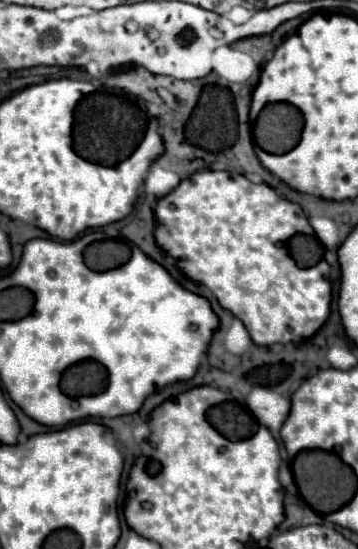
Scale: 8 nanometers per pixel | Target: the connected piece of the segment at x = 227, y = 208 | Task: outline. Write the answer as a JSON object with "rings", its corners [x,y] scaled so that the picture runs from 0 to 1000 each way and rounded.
{"rings":[[[584,310],[584,313],[550,313],[517,328],[506,328],[506,335],[472,350],[466,357],[455,357],[444,368],[439,368],[439,379],[433,379],[433,390],[439,390],[439,401],[450,404],[450,415],[433,419],[433,437],[439,444],[466,459],[478,463],[494,481],[500,481],[500,492],[528,503],[534,510],[550,510],[561,517],[573,517],[612,546],[612,554],[634,565],[645,565],[679,590],[684,597],[696,601],[707,623],[718,630],[751,630],[751,627],[802,627],[802,623],[835,623],[835,619],[852,619],[852,616],[869,616],[897,594],[902,587],[913,583],[919,576],[919,565],[925,565],[925,514],[908,510],[902,501],[902,488],[824,488],[824,474],[813,466],[802,466],[802,441],[813,432],[824,430],[835,423],[841,426],[874,428],[877,419],[846,386],[846,379],[824,368],[807,368],[796,361],[785,361],[757,339],[746,335],[707,335],[701,328],[690,328],[684,321],[673,317],[645,317],[645,313],[601,313],[601,310]]]}

